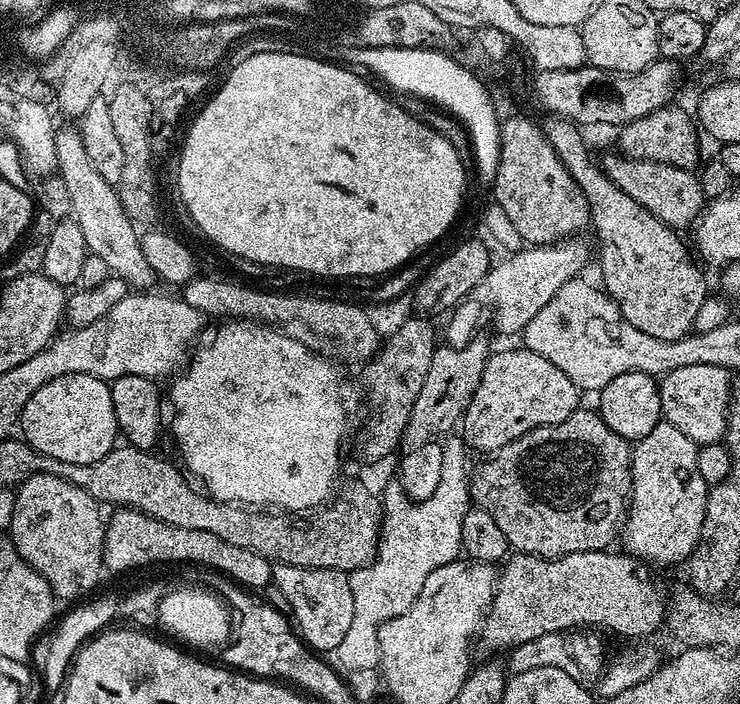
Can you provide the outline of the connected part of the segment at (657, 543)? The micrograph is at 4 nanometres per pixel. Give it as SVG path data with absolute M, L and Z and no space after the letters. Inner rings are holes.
M661 422L658 426L654 426L654 430L650 430L650 434L646 434L646 438L635 441L632 448L632 491L628 494L628 507L624 513L622 527L618 533L619 543L624 543L622 545L623 551L629 556L636 557L637 561L640 562L649 560L652 564L683 565L687 561L689 554L696 549L696 543L699 542L699 536L702 534L702 522L706 514L709 487L710 485L702 478L702 474L698 474L698 446L694 441L686 438L686 434L682 434L682 430L678 430L678 426L670 426L666 422Z

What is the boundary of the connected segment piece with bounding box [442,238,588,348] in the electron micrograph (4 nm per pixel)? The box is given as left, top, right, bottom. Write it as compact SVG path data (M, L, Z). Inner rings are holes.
M583 239L561 240L559 244L537 244L524 246L519 251L505 255L505 260L492 266L471 293L456 305L447 317L448 325L442 328L446 344L452 348L466 347L471 343L476 332L481 331L488 312L496 312L496 328L504 336L523 333L524 328L562 290L566 282L577 279L588 260ZM445 336L445 338L444 338Z

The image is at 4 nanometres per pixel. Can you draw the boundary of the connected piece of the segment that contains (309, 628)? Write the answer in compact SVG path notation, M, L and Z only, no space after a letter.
M278 564L272 569L272 583L290 602L291 619L307 647L330 654L342 642L354 619L354 594L350 594L349 573Z

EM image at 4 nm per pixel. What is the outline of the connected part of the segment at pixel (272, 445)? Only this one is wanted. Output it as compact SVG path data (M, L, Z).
M233 318L217 324L220 324L217 328L209 327L200 333L186 367L171 381L172 408L176 411L176 417L172 420L172 436L176 439L176 448L180 451L181 458L184 459L183 467L197 481L204 480L203 491L213 500L243 502L248 506L279 510L284 514L304 514L309 510L319 509L333 499L337 491L336 475L340 472L340 447L343 446L344 435L348 432L348 408L344 405L344 376L340 373L339 366L334 361L319 356L319 351L313 350L305 341L279 327L256 323L255 320Z

